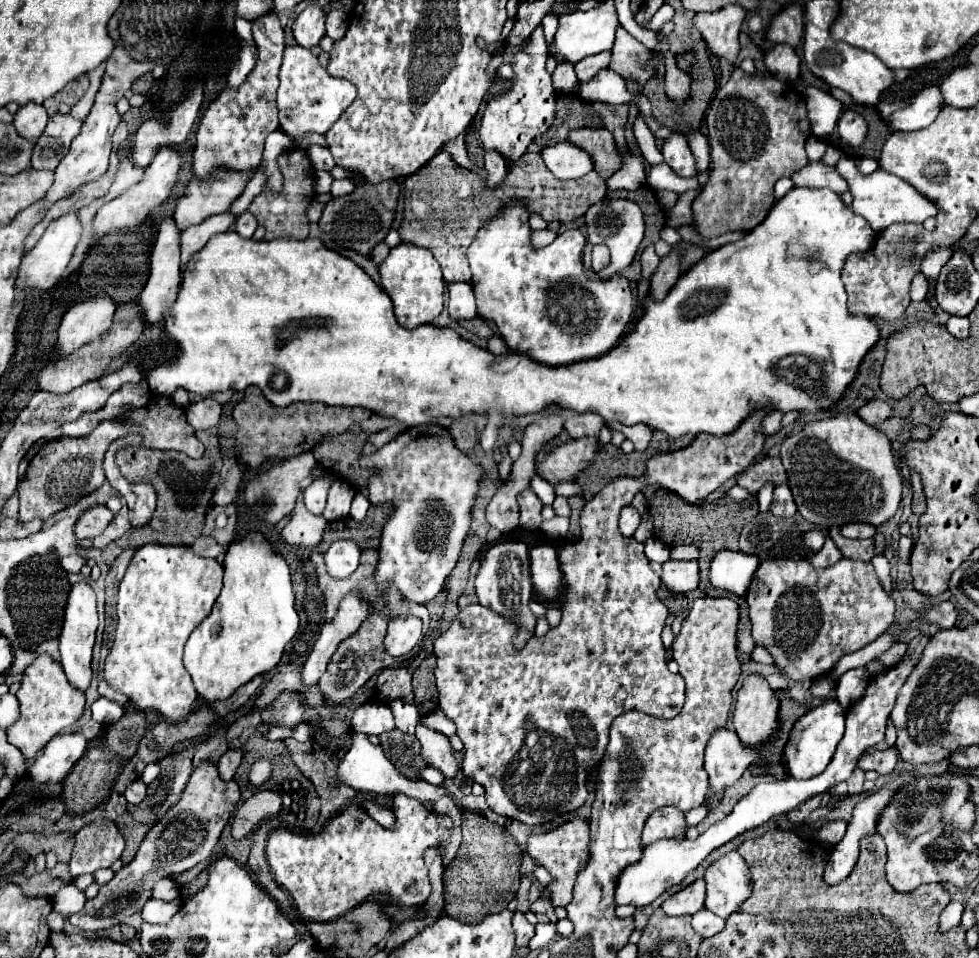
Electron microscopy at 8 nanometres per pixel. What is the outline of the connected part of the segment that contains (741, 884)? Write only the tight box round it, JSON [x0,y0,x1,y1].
[704,851,750,919]

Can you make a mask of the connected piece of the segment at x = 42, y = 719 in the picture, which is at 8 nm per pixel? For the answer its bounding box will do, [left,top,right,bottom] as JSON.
[6,655,86,759]

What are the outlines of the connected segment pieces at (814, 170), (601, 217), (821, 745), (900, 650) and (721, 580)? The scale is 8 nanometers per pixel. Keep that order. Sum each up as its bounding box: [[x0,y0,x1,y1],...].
[[790,161,848,195],[584,197,644,277],[784,699,846,779],[879,642,907,667],[710,549,760,597]]

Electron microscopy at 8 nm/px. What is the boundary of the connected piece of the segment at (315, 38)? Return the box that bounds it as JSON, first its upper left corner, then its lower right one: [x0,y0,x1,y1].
[292,3,326,49]

